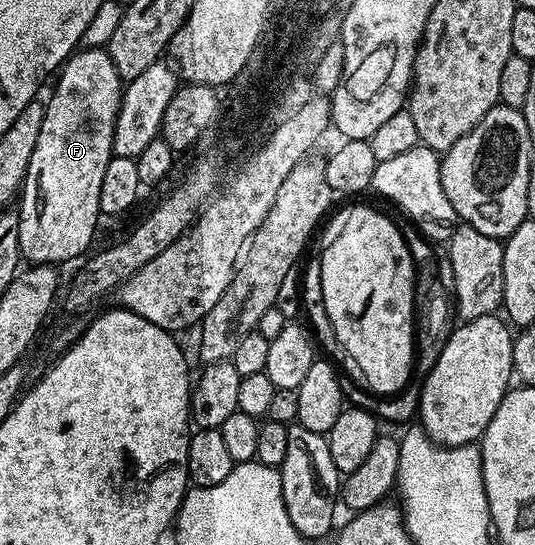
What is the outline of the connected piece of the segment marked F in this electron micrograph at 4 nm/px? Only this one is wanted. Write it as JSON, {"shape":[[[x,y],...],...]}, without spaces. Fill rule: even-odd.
{"shape":[[[98,47],[76,50],[63,64],[58,75],[59,80],[53,83],[53,97],[43,108],[37,149],[33,149],[33,157],[29,157],[29,169],[23,178],[23,190],[17,200],[19,254],[31,265],[60,265],[66,259],[78,260],[88,254],[87,246],[95,235],[95,226],[101,220],[101,177],[105,175],[105,165],[109,165],[113,158],[113,133],[125,86],[109,53]]]}

